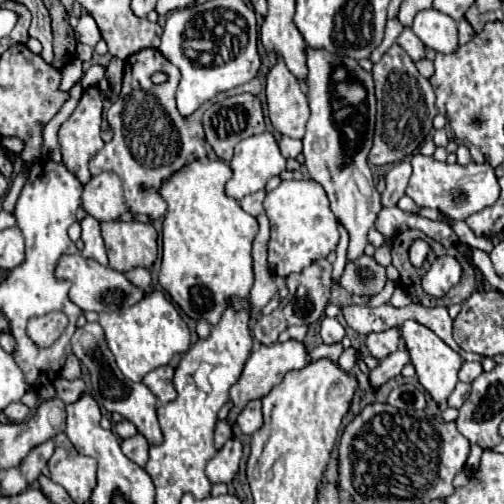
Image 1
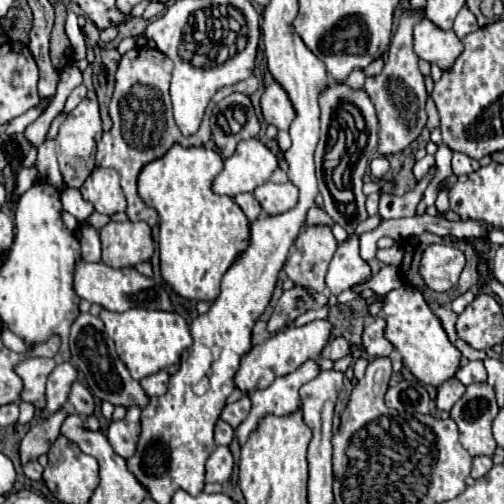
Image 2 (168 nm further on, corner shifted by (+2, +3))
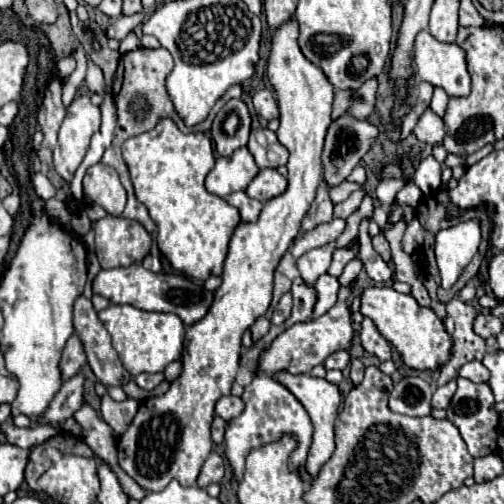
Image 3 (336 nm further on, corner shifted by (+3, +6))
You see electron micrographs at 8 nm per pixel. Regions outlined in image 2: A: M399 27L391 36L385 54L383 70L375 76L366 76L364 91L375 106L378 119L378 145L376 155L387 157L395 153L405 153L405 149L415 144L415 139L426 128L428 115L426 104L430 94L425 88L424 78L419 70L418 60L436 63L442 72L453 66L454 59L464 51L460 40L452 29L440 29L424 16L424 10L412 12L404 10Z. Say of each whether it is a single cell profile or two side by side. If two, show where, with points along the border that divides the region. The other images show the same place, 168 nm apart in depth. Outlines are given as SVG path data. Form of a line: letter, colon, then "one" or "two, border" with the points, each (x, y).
A: two, border (423, 15), (412, 28), (413, 50), (420, 57)

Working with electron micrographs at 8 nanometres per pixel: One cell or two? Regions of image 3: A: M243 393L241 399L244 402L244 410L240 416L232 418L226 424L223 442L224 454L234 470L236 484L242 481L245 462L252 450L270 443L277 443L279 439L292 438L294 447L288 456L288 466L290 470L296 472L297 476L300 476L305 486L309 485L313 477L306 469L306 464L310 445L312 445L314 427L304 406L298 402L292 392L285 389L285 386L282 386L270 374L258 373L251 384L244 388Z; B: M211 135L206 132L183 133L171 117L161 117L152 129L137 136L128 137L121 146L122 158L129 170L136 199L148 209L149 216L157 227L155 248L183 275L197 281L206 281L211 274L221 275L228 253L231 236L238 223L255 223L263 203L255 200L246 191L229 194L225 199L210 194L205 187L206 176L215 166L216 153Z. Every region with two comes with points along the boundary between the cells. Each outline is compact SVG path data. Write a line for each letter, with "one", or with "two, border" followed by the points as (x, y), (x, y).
A: one
B: two, border (225, 198), (236, 209), (241, 222)

